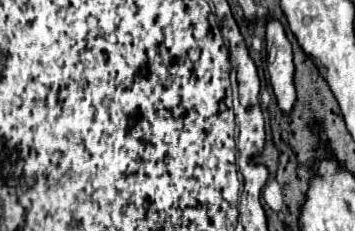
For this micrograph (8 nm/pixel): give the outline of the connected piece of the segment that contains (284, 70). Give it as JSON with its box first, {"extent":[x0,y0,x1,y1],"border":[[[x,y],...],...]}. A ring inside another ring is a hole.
{"extent":[266,18,296,116],"border":[[[268,18],[266,44],[268,44],[270,84],[274,88],[282,114],[290,116],[294,102],[296,102],[296,86],[294,86],[296,70],[294,70],[294,60],[292,60],[292,46],[278,20]]]}

